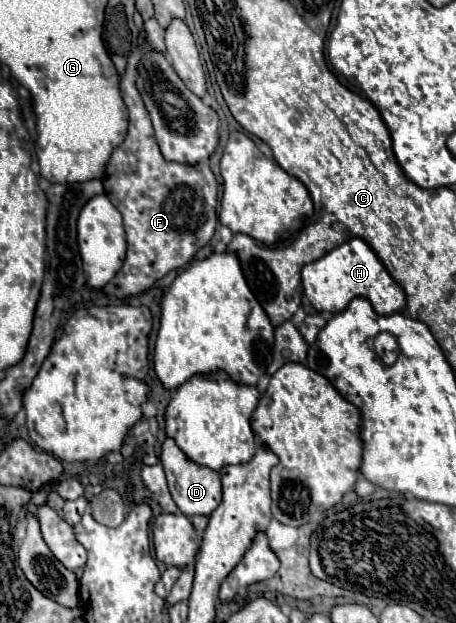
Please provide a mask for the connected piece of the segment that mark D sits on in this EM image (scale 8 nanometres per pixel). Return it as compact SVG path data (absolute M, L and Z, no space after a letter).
M165 439L165 443L163 443L161 465L163 465L165 475L167 475L169 491L171 491L173 499L175 499L175 503L181 509L183 515L187 515L187 517L211 515L211 511L215 511L215 507L219 507L219 503L221 503L221 479L219 479L219 473L189 461L183 455L183 451L173 443L173 439Z

